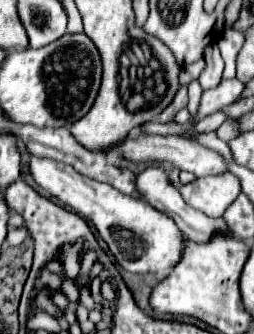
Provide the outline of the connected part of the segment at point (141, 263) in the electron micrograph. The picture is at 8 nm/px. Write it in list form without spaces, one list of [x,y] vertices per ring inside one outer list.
[[[30,156],[30,172],[34,180],[50,192],[50,196],[64,202],[78,216],[92,220],[100,238],[116,258],[116,264],[132,274],[166,274],[180,258],[182,232],[166,214],[150,208],[150,204],[126,196],[104,182],[94,182],[78,174],[72,166],[48,158]]]

